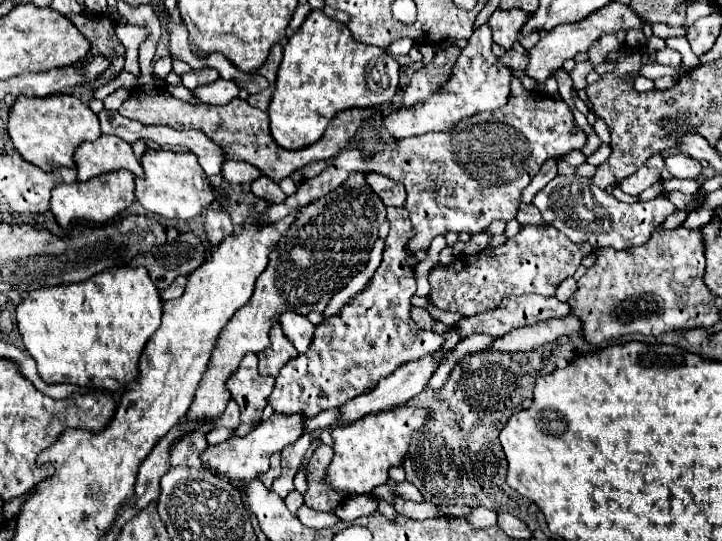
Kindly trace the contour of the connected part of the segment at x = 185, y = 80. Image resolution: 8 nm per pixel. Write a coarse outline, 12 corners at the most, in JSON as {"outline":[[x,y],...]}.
{"outline":[[210,67],[182,75],[182,85],[194,89],[216,81],[220,75]]}

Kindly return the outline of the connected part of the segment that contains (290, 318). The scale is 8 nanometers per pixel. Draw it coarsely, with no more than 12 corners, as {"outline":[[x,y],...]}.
{"outline":[[304,315],[280,317],[280,325],[296,351],[306,353],[314,325]]}

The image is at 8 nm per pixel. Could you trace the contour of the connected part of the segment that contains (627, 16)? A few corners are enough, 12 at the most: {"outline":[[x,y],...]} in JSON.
{"outline":[[612,1],[582,21],[554,27],[526,51],[524,73],[544,83],[598,37],[642,29]]}

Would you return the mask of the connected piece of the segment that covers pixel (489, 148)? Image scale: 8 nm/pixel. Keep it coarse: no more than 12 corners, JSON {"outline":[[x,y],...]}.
{"outline":[[528,91],[452,131],[344,149],[260,223],[350,173],[406,187],[412,253],[510,221],[548,159],[586,145],[562,99]]}

